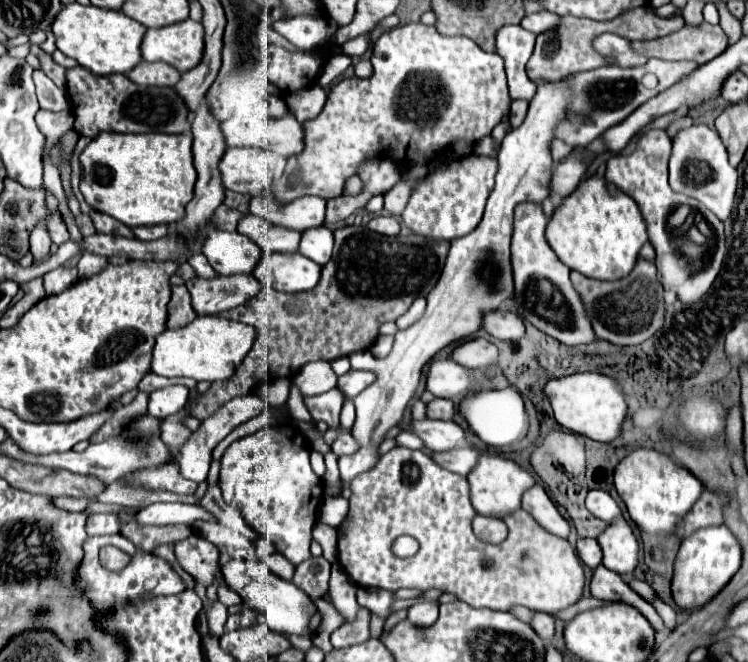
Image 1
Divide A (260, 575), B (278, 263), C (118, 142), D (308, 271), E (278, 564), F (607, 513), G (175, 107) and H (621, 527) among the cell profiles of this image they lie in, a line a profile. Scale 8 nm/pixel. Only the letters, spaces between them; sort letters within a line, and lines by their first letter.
A
B D
C
E
F
G
H

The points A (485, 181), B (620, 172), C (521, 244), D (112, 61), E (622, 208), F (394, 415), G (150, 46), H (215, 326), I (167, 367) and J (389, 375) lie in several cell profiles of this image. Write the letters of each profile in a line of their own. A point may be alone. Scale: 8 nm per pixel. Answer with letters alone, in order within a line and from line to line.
A
B
C
D
E
F J
G
H I

